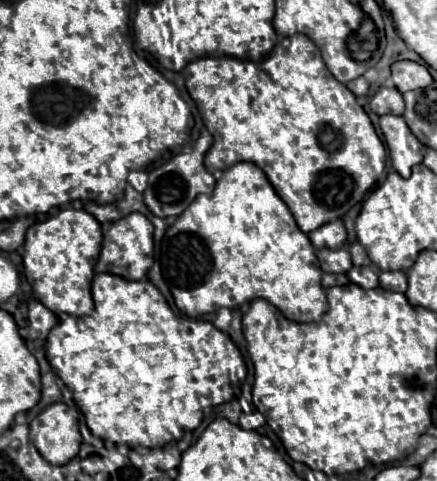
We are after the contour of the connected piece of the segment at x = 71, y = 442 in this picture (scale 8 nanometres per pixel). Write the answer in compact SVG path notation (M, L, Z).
M52 403L30 423L30 437L50 465L68 463L78 455L82 443L78 411L66 403Z

